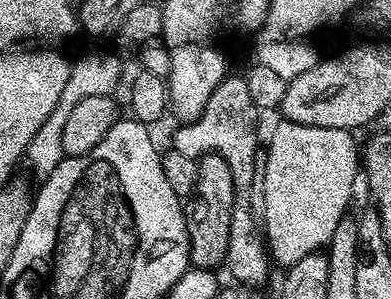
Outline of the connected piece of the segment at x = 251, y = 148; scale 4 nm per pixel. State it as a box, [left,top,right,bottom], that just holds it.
[173,74,260,196]

